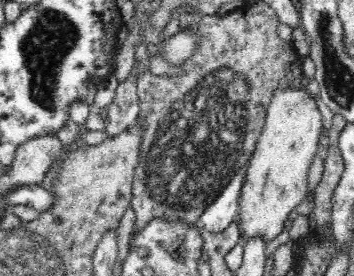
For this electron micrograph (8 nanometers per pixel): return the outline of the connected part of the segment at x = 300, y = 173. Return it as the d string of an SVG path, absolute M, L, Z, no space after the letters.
M285 86L285 88L274 90L262 134L256 141L256 148L250 156L250 163L244 178L241 208L238 213L240 218L238 230L244 240L260 234L267 242L272 241L283 231L284 222L292 211L307 198L307 172L319 150L322 122L315 98L311 96L309 90L305 92L302 89L297 86Z

